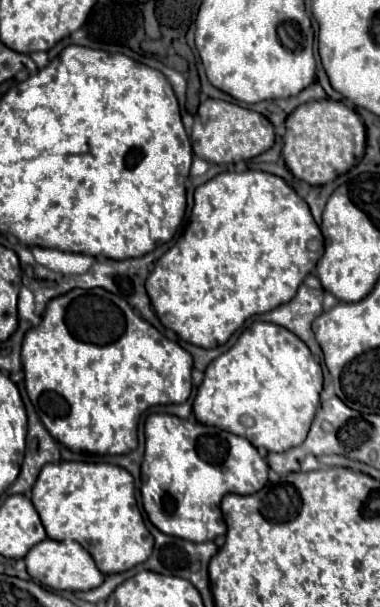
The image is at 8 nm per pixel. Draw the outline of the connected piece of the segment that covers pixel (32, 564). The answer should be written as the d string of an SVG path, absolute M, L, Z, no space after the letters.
M45 539L27 553L25 563L27 563L27 573L31 575L33 581L55 591L89 591L103 583L103 573L97 569L91 555L75 541L63 543Z

